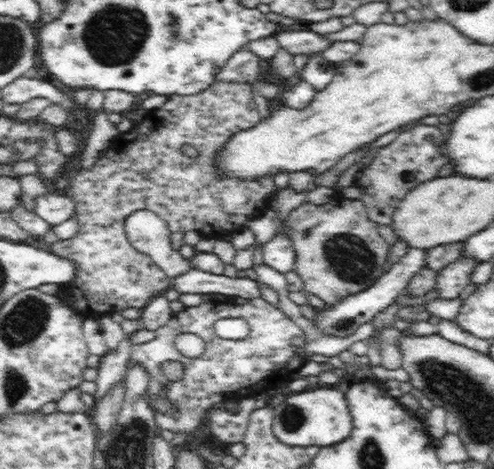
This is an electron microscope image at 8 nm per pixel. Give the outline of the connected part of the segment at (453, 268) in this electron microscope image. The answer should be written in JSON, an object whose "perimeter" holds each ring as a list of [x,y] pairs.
{"perimeter":[[[458,258],[454,262],[436,271],[434,291],[438,299],[456,299],[469,284],[469,276],[473,266],[477,265],[473,258]]]}

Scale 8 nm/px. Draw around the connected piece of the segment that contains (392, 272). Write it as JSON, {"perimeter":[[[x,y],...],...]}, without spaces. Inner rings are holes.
{"perimeter":[[[414,248],[408,250],[405,256],[391,264],[391,267],[382,273],[366,290],[358,294],[348,294],[346,298],[336,301],[334,304],[326,304],[322,309],[316,309],[311,323],[324,335],[346,338],[356,332],[364,322],[371,321],[376,314],[382,312],[387,306],[393,304],[393,300],[404,290],[407,280],[423,267],[425,250]]]}

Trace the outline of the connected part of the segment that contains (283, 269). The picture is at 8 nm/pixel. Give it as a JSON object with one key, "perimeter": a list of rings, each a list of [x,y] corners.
{"perimeter":[[[283,229],[278,232],[276,238],[266,242],[261,246],[263,263],[276,272],[284,273],[294,271],[295,254],[292,243],[283,233]]]}

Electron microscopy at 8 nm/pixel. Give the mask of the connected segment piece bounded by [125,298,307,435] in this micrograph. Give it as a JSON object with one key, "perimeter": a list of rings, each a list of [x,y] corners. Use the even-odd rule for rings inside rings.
{"perimeter":[[[262,298],[248,299],[242,305],[236,305],[233,302],[213,303],[211,300],[206,301],[198,306],[185,307],[181,311],[176,311],[168,320],[168,324],[153,330],[154,338],[148,342],[141,344],[132,344],[128,360],[125,362],[127,368],[141,366],[147,374],[147,383],[145,386],[145,398],[152,409],[155,421],[157,422],[158,430],[169,430],[174,434],[194,434],[195,430],[200,427],[203,420],[203,413],[207,408],[217,402],[226,402],[226,399],[241,400],[248,396],[255,397],[260,392],[270,393],[272,388],[280,386],[283,382],[289,379],[289,376],[304,366],[307,358],[303,355],[304,332],[292,318],[278,307],[268,303]],[[221,318],[246,318],[250,324],[250,334],[244,340],[228,340],[220,339],[215,334],[215,322]],[[190,332],[196,334],[204,340],[206,348],[202,356],[198,358],[186,358],[182,356],[175,347],[175,338],[178,334]],[[164,362],[180,362],[182,364],[182,372],[184,376],[180,380],[168,380],[162,372],[162,364]],[[160,384],[168,384],[169,389],[166,392],[160,392]],[[149,396],[161,396],[166,401],[158,400],[149,401]]]}

